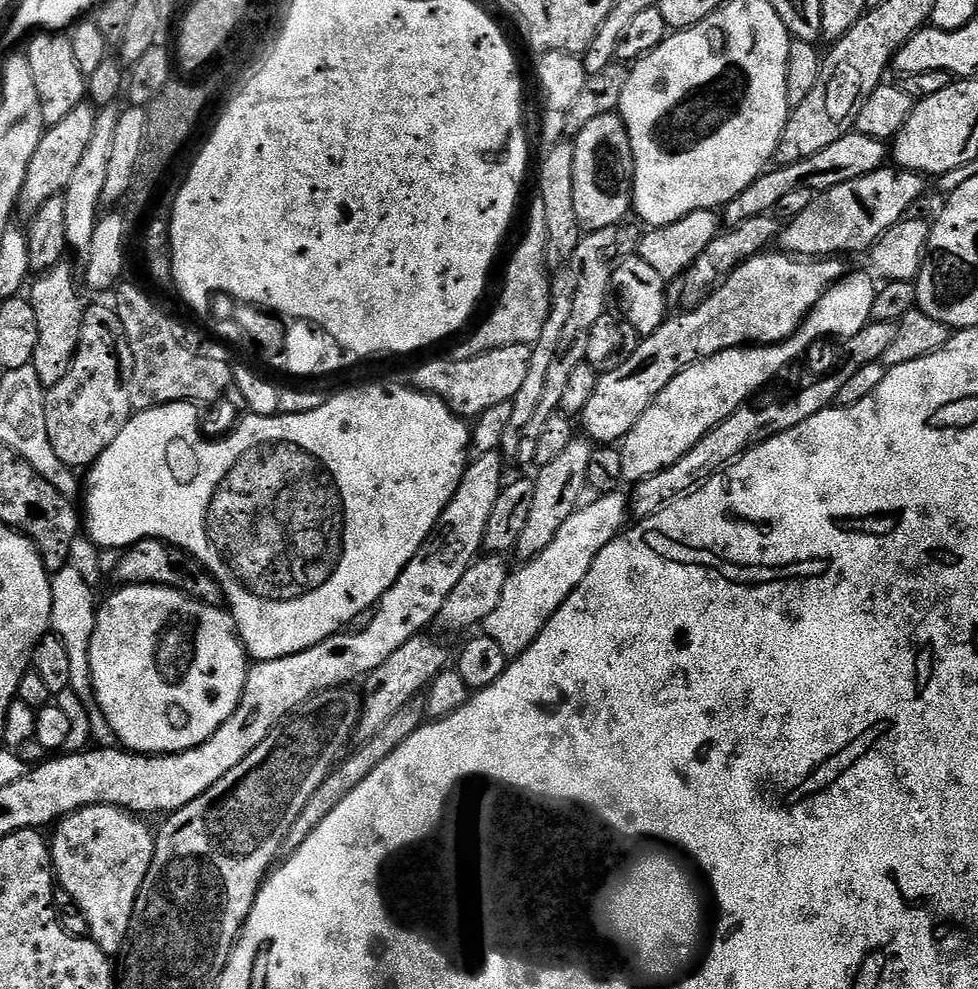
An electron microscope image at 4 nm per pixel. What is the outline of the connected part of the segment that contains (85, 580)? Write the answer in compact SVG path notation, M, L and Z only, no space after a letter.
M78 534L74 538L71 546L70 558L68 559L69 567L51 573L52 581L52 626L51 635L57 636L62 642L62 646L66 646L66 651L70 657L70 692L76 695L80 700L88 700L84 704L84 708L88 711L88 728L92 731L92 736L97 745L102 748L117 747L118 741L114 730L110 726L110 722L106 722L106 714L102 714L102 710L96 705L93 699L92 691L92 671L90 670L90 642L94 634L94 626L96 625L96 613L98 611L98 599L92 593L92 588L96 587L102 580L102 570L100 568L99 547L93 543L91 539L84 534Z

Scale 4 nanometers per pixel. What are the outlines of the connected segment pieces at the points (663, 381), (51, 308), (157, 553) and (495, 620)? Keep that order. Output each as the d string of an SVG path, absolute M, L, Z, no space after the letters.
M768 250L763 254L750 257L744 264L729 272L719 281L717 287L696 309L677 311L665 319L664 324L654 334L643 337L639 346L614 370L600 376L598 386L594 386L594 395L586 402L586 410L581 412L578 420L584 423L583 435L600 446L612 446L623 441L630 430L646 414L648 407L658 398L662 390L682 370L686 370L697 360L705 360L728 348L745 346L763 346L781 344L800 329L808 319L812 307L826 294L826 290L837 284L846 274L846 267L840 258L797 258L780 250Z
M68 262L54 265L49 272L39 273L31 281L30 292L31 288L30 299L38 317L38 347L34 350L31 364L44 388L50 389L66 378L66 370L70 370L72 359L76 357L86 304L80 301L80 288Z
M141 540L135 550L125 551L121 556L124 557L116 568L116 576L121 585L157 584L163 588L176 588L191 600L206 606L225 607L224 591L220 583L189 552L183 552L173 544L166 544L163 540Z
M623 491L605 492L592 499L596 500L581 503L576 512L566 518L562 530L554 534L554 540L542 550L542 554L521 563L517 572L516 569L509 571L502 598L482 625L483 635L494 638L508 657L521 656L536 641L546 622L550 622L562 602L574 594L578 582L586 578L590 566L594 566L594 558L598 558L602 549L629 523L630 500Z

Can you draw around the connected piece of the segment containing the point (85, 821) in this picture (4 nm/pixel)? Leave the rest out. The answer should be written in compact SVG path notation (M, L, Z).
M95 804L89 808L79 808L55 825L56 833L50 836L52 867L59 887L82 910L88 923L88 936L109 958L119 957L124 951L124 943L130 930L134 914L134 902L142 890L142 882L150 870L154 858L156 838L153 829L143 824L139 815L109 804Z

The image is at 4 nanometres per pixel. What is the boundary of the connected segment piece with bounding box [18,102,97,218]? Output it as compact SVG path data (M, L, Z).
M91 103L78 105L62 122L45 127L42 142L38 142L38 150L34 150L34 158L30 158L30 170L26 170L26 182L22 182L22 194L18 205L19 215L30 218L42 206L42 202L50 202L50 198L61 195L66 186L70 186L70 178L78 167L82 153L94 134L97 109Z

